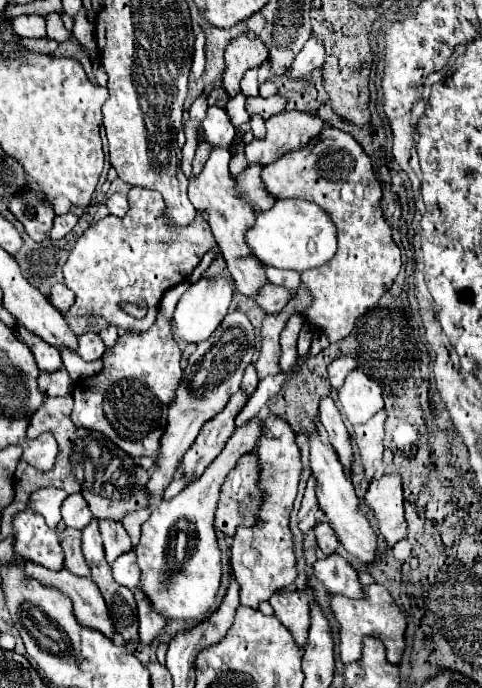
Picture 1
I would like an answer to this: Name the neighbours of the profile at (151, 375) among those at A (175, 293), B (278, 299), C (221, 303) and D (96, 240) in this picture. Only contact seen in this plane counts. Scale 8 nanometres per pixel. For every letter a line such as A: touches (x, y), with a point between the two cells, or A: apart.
A: touches (165, 315)
B: apart
C: touches (172, 331)
D: touches (148, 328)

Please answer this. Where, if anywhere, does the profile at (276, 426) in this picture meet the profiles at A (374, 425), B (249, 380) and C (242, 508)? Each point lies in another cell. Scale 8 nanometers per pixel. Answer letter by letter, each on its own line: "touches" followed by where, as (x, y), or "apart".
A: apart
B: apart
C: touches (259, 497)

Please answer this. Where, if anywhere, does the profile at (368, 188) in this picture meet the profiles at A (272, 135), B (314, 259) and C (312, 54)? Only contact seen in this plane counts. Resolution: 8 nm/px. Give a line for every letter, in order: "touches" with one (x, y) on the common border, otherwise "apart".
A: touches (295, 149)
B: touches (331, 222)
C: apart

